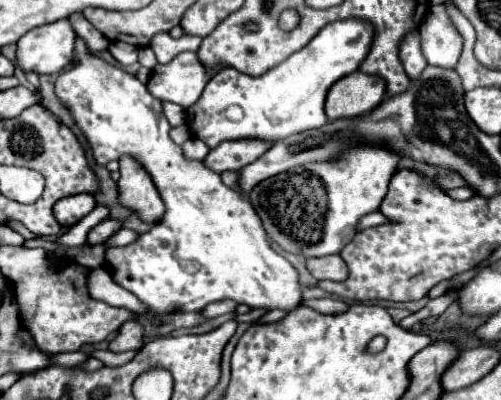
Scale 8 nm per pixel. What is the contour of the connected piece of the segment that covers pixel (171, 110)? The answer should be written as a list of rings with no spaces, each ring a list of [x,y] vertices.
[[[164,103],[164,115],[172,127],[178,127],[184,123],[184,109],[176,103]]]

